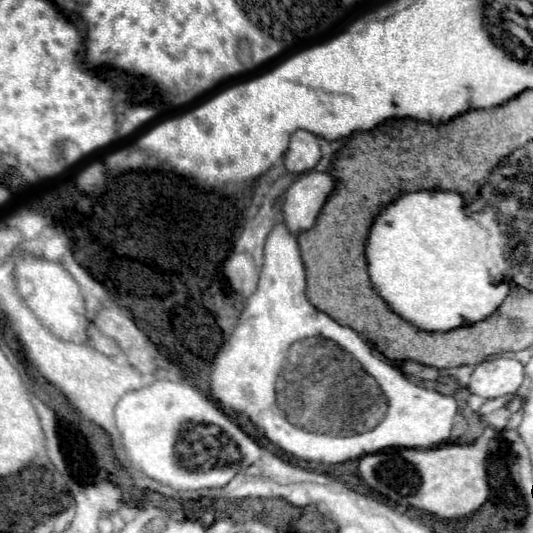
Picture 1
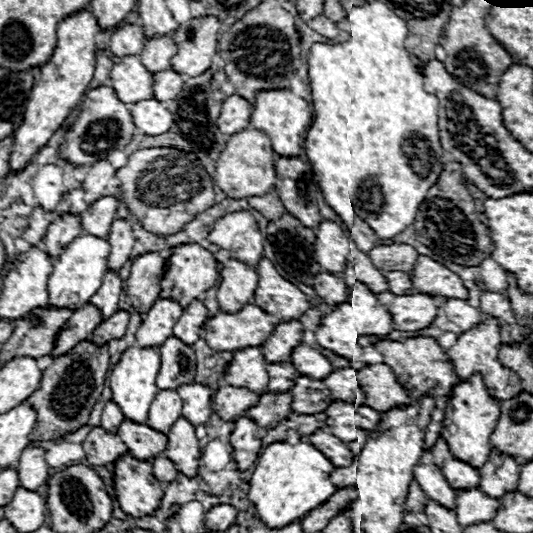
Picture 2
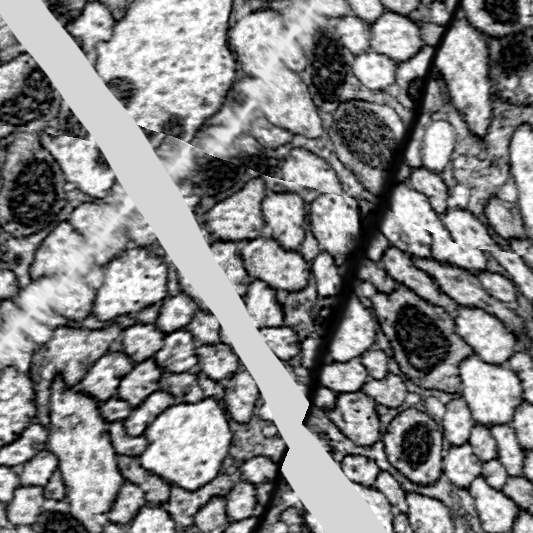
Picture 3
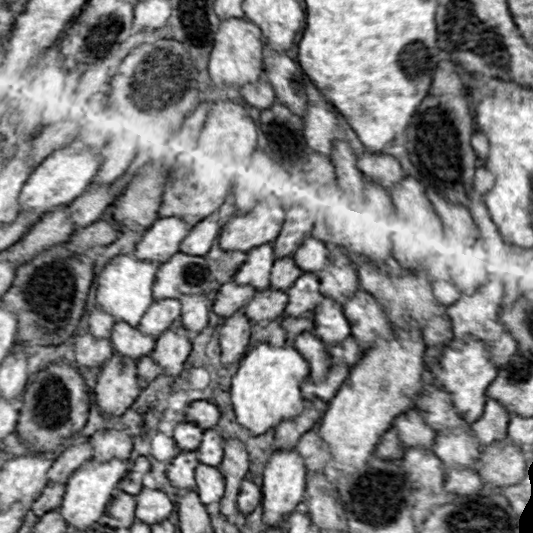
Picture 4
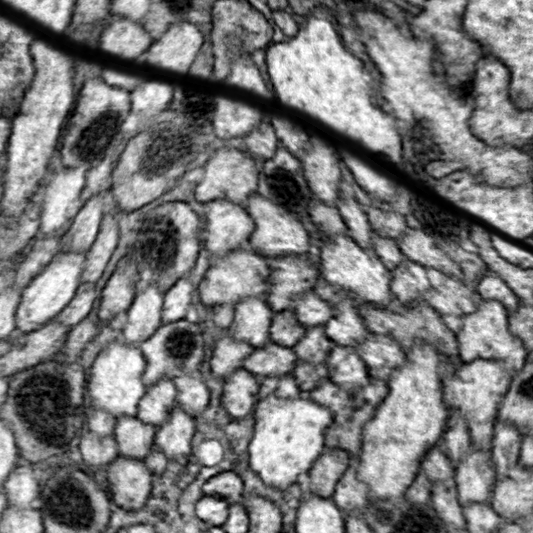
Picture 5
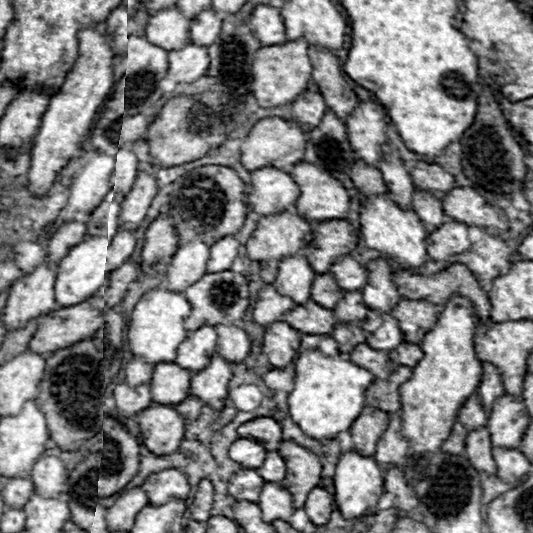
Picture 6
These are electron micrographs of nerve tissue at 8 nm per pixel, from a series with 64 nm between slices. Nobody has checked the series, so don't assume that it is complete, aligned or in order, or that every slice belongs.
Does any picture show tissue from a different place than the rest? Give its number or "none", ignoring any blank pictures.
1

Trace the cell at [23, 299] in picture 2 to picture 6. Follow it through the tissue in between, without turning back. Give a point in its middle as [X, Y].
[31, 298]

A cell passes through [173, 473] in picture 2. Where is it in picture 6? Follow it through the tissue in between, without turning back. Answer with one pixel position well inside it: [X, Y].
[191, 410]

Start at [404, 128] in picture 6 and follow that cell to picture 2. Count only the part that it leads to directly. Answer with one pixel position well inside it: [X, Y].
[376, 128]

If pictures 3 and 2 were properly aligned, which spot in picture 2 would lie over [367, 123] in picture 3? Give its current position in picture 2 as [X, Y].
[166, 169]

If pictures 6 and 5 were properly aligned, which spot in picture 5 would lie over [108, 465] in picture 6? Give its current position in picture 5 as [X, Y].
[77, 520]

